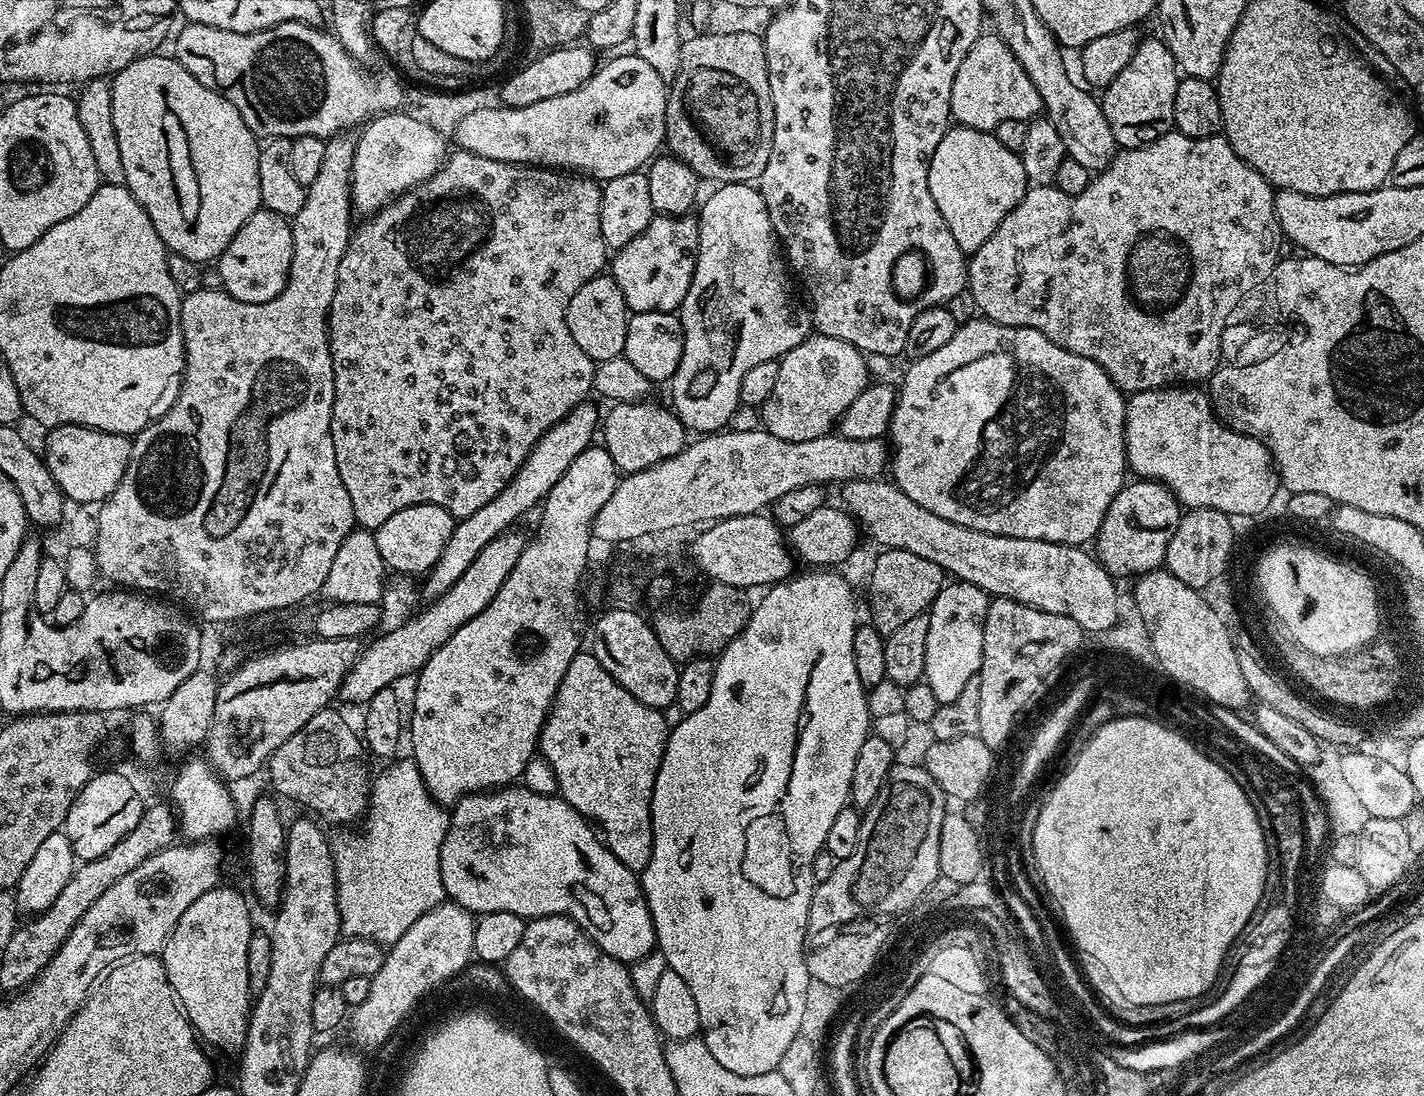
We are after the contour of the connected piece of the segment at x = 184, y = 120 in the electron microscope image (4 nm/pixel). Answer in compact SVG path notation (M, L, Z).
M149 54L138 56L130 66L126 66L121 72L115 73L111 77L112 105L114 106L114 134L118 138L118 150L122 154L122 170L124 171L124 184L132 191L134 198L146 210L150 222L154 222L154 230L158 230L158 238L162 238L165 249L171 254L181 255L188 258L199 266L207 265L215 261L230 246L234 234L242 230L242 226L248 219L261 211L260 203L260 183L258 182L258 162L262 151L258 146L258 137L254 135L242 122L242 114L224 96L220 96L214 90L202 86L190 70L186 70L171 55Z

